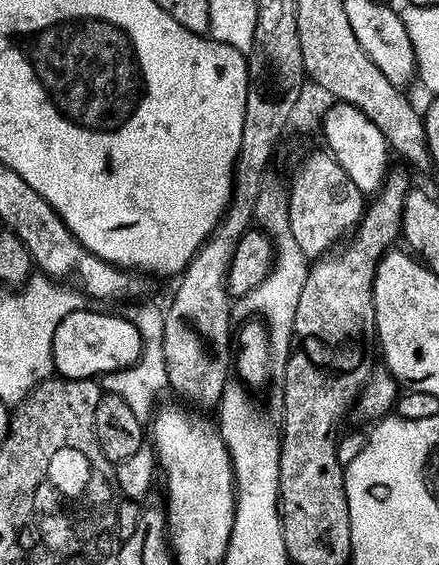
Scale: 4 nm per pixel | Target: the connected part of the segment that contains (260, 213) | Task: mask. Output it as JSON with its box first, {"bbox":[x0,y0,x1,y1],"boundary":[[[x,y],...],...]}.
{"bbox":[239,181,311,361],"boundary":[[[273,181],[266,182],[265,186],[259,189],[259,197],[255,197],[253,217],[256,226],[273,240],[273,268],[269,270],[269,276],[262,283],[255,285],[255,289],[240,296],[239,302],[249,317],[260,317],[267,322],[272,358],[284,361],[289,356],[289,340],[293,338],[295,305],[299,305],[299,293],[303,293],[303,281],[307,277],[311,263],[306,259],[303,249],[299,249],[299,241],[295,241],[291,233],[289,192],[284,186],[280,187]]]}

